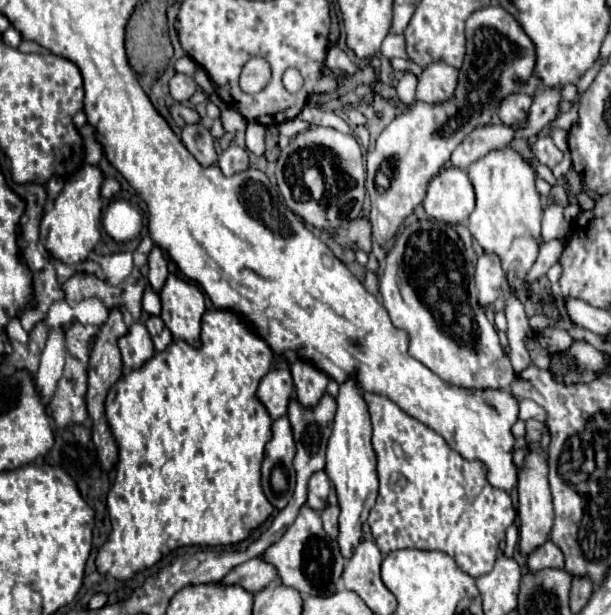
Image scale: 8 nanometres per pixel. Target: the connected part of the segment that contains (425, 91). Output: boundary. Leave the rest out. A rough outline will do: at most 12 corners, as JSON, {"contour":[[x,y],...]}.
{"contour":[[434,62],[418,76],[416,98],[448,102],[458,72]]}

